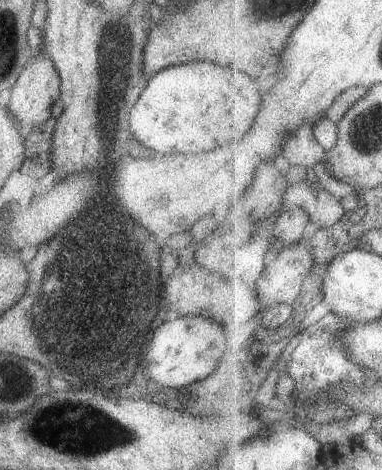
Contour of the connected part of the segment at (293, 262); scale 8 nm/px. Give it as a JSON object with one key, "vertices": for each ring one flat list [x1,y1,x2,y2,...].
{"vertices":[[299,242,284,246,268,261,268,267,253,280,261,303,260,316,280,303,292,305,315,264,314,255]]}

